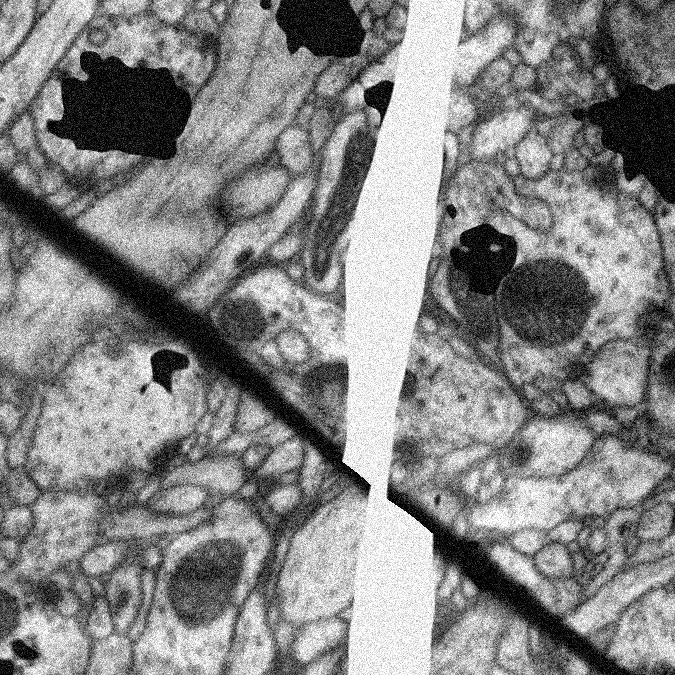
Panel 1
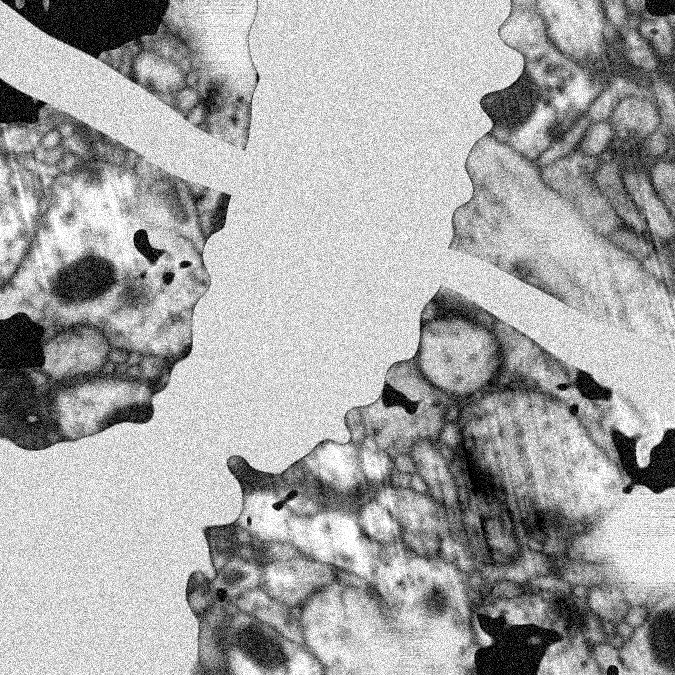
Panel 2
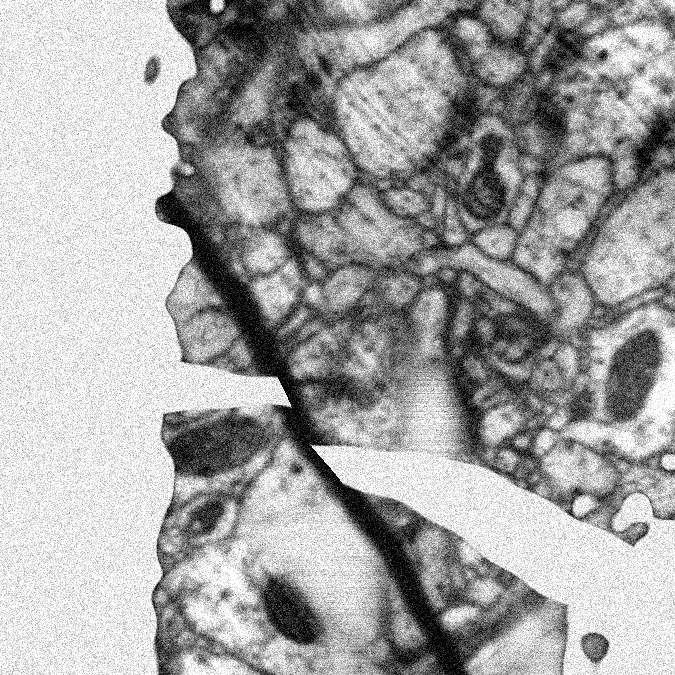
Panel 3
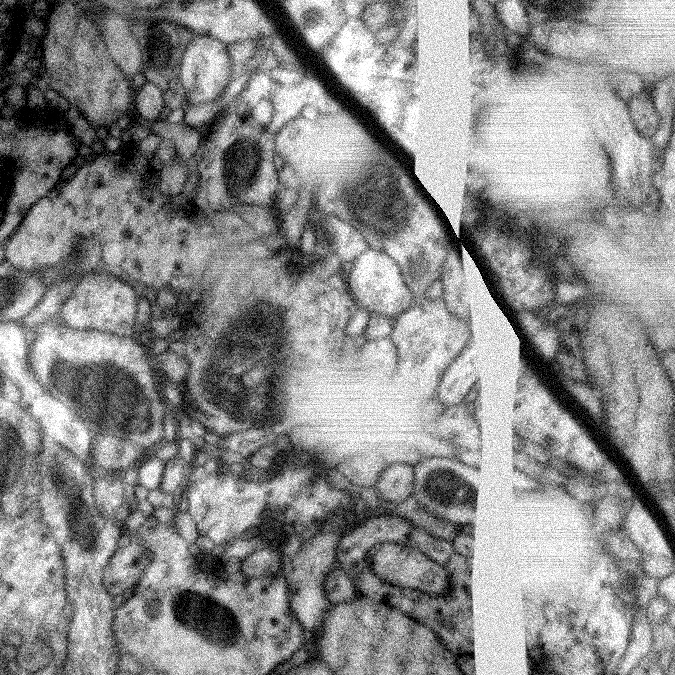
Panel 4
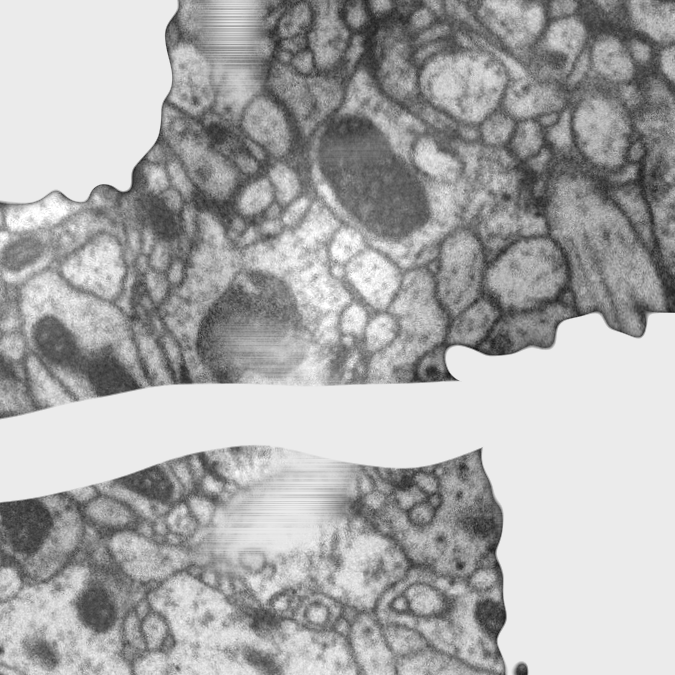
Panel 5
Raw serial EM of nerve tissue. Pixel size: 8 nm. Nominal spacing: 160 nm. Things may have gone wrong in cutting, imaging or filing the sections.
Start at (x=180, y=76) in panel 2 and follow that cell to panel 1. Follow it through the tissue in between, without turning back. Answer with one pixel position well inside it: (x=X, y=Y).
(x=502, y=132)

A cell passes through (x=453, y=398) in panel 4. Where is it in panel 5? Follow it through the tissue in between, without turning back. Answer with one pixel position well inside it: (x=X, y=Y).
(x=467, y=332)

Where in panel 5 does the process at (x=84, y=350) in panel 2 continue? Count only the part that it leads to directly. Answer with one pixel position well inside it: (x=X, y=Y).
(x=99, y=269)

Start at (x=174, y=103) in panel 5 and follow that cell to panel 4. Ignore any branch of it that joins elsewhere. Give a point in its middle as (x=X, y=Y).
(x=205, y=71)

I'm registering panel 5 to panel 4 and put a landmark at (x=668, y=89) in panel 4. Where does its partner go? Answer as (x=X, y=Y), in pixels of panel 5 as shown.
(x=630, y=37)

